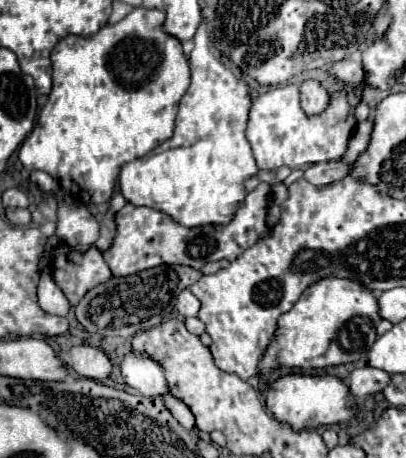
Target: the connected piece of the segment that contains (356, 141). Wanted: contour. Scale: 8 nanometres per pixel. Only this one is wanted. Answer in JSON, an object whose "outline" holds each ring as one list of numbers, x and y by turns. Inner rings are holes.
{"outline":[[367,119,367,121,363,121,363,123,359,123,355,127,355,131,353,131,351,139,349,139,349,149,345,153,345,159,349,159,349,163,355,161,367,149,371,131,373,131,373,119]]}

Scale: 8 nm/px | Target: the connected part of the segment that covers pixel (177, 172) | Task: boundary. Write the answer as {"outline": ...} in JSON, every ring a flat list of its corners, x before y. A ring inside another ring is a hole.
{"outline":[[201,21,197,33,193,37,195,49,189,55,191,63,191,85,179,103,179,113,175,117,175,135,163,143,163,147,155,149,153,153,129,161,121,167,119,185,123,197,133,205,147,205,161,213,167,213,175,223,185,227,199,227,199,225,225,225,233,219,235,211,245,201,245,187,243,183,249,177,257,175,255,157,251,153,249,141,245,137,245,127,249,119,249,109,253,105,251,87,235,77,211,49,207,37,207,23]]}

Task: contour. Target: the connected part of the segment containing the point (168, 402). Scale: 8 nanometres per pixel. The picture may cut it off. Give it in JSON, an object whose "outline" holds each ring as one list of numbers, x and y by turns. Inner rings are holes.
{"outline":[[165,393,165,397,163,397,163,403,165,403,165,407,171,411,171,415,185,427,185,429,193,429,195,427,195,417,193,417,193,413,191,413,191,409,185,405,185,403,181,403,177,397,173,397,171,393]]}

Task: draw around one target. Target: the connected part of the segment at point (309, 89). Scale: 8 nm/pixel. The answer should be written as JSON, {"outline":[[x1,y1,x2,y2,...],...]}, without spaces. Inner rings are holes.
{"outline":[[305,81,301,85,301,107,309,117,321,115,327,109,327,105,329,95,317,81]]}

